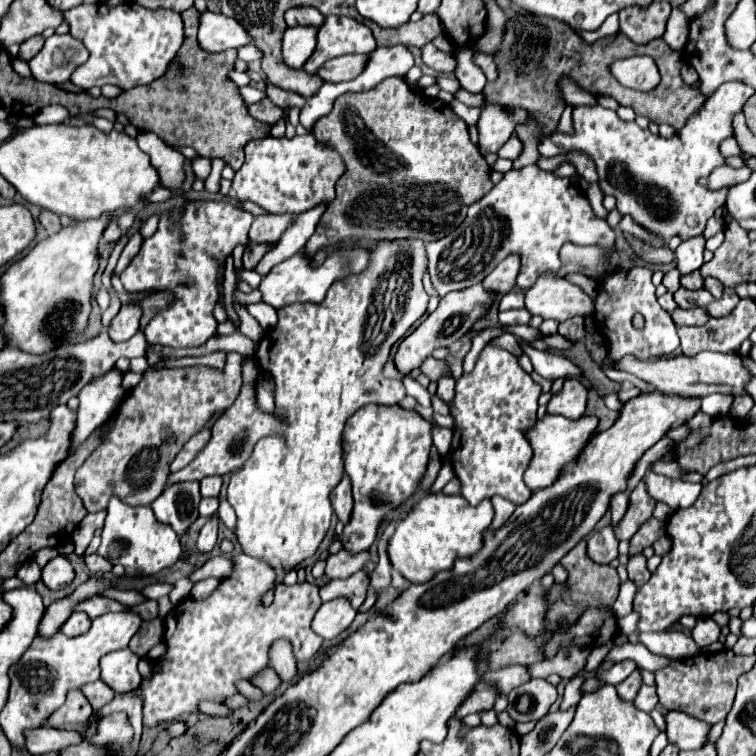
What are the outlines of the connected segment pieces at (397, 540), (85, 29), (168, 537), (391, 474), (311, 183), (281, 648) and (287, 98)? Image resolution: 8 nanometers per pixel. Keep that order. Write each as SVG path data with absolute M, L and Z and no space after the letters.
M430 493L408 513L406 519L398 523L396 533L388 543L392 567L398 569L410 583L428 583L436 573L452 569L456 559L476 555L484 545L484 535L492 519L494 507L490 499L472 507L462 495Z
M126 1L118 7L96 3L96 9L94 5L78 5L66 11L64 17L66 23L70 23L70 33L90 51L90 59L70 77L70 81L82 89L92 89L94 85L102 87L106 83L122 89L148 85L166 73L168 63L176 57L184 41L180 13L170 9L152 11L134 1Z
M114 495L108 503L108 517L102 529L102 545L98 553L110 561L118 561L128 577L150 577L176 563L180 557L180 539L170 525L156 519L150 505L130 507Z
M364 405L348 419L342 437L342 457L344 457L344 471L352 481L354 511L352 511L352 521L344 527L342 533L344 549L348 551L368 549L374 543L378 527L384 521L384 517L394 509L398 509L420 489L432 449L432 427L434 425L424 417L420 417L414 409L402 409L400 405Z
M310 133L294 139L276 139L272 135L250 141L246 147L246 161L232 181L234 195L240 201L252 201L266 213L304 213L318 203L330 203L334 197L334 183L344 173L340 155L324 143L318 143Z
M276 641L270 649L272 655L272 667L280 675L282 681L292 683L296 677L296 661L292 655L292 647L288 641Z
M268 85L266 93L268 93L268 99L270 99L274 105L278 105L280 109L284 109L284 111L290 111L292 107L302 109L304 103L306 103L306 99L304 99L302 95L298 95L298 93L294 93L294 91L284 91L284 89L276 87L276 85Z

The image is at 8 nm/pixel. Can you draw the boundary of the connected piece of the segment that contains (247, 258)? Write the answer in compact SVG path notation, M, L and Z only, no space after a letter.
M248 241L246 245L246 253L242 257L242 263L246 265L246 269L256 269L258 261L264 257L264 253L268 253L274 247L274 243L254 243Z

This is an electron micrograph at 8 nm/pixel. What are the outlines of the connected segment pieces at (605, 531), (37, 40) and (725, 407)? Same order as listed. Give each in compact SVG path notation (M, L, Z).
M602 527L600 531L588 537L588 555L596 563L610 563L618 557L618 539L614 535L614 527Z
M30 37L30 39L26 39L26 41L20 45L18 59L22 59L22 61L30 61L30 59L38 53L40 45L44 45L44 37Z
M715 393L701 398L701 411L711 417L724 416L730 411L734 397L729 394Z

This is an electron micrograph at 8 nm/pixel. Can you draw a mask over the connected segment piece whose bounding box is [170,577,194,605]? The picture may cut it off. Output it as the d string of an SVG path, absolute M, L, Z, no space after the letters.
M182 577L182 579L178 579L178 581L174 583L174 591L170 593L170 601L176 605L180 599L186 599L186 597L188 597L188 593L190 593L190 589L192 589L192 585L194 585L194 583L184 581L184 577Z

